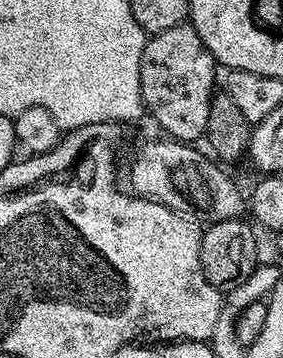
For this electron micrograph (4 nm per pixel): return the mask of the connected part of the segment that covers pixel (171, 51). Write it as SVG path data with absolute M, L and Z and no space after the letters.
M189 23L169 27L169 31L148 36L147 46L141 55L141 95L144 110L164 129L168 138L195 143L206 134L209 123L209 103L212 93L216 92L214 55L201 43L201 35Z

